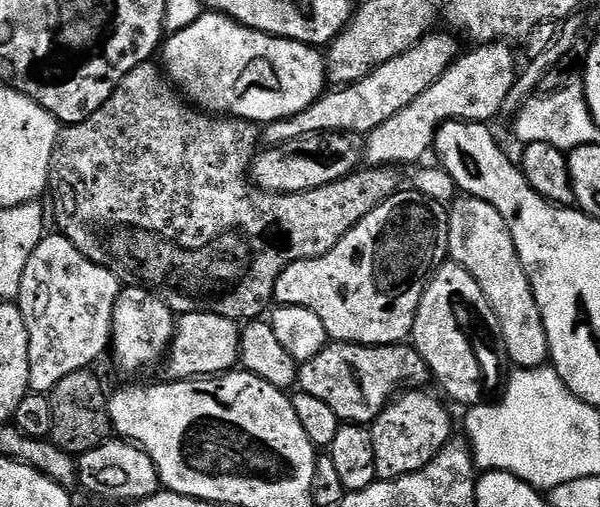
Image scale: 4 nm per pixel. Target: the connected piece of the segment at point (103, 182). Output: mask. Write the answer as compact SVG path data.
M147 61L139 64L131 72L127 72L125 79L117 85L115 93L94 114L87 116L87 120L83 120L79 124L65 126L58 133L57 143L51 156L47 194L48 197L53 197L51 214L52 217L53 214L57 217L56 229L67 240L71 240L71 244L75 244L75 248L79 248L79 252L83 252L83 256L87 256L87 260L107 268L126 283L136 284L154 295L160 296L174 315L199 312L234 320L260 319L264 315L261 313L265 309L268 311L274 305L275 284L286 268L299 260L311 260L331 252L331 248L335 248L335 244L339 244L339 240L343 240L343 236L347 236L347 232L351 232L351 228L355 228L355 224L359 224L359 220L363 220L363 216L367 216L372 210L379 208L379 204L383 204L392 194L396 194L402 189L402 171L398 167L372 165L368 168L369 170L358 168L348 174L346 178L340 178L338 182L332 182L323 188L315 188L307 192L274 194L261 190L253 185L249 175L253 159L259 150L259 145L257 146L258 127L254 123L240 118L214 116L212 113L194 108L174 89L168 77L163 73L162 67L153 65L152 61Z

